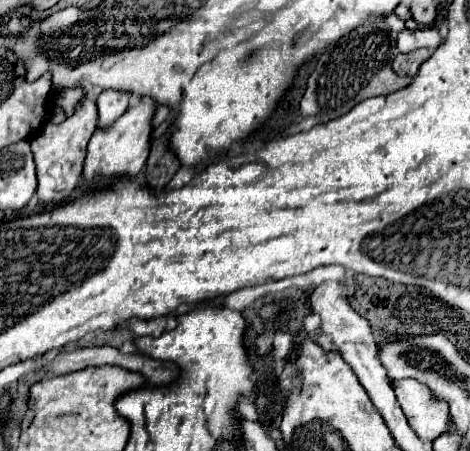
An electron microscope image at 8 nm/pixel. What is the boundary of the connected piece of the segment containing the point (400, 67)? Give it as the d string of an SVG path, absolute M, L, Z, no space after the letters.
M418 49L418 51L412 51L408 55L398 55L394 59L394 69L398 75L402 77L414 77L418 73L418 67L422 61L426 61L430 57L430 51L428 49Z

